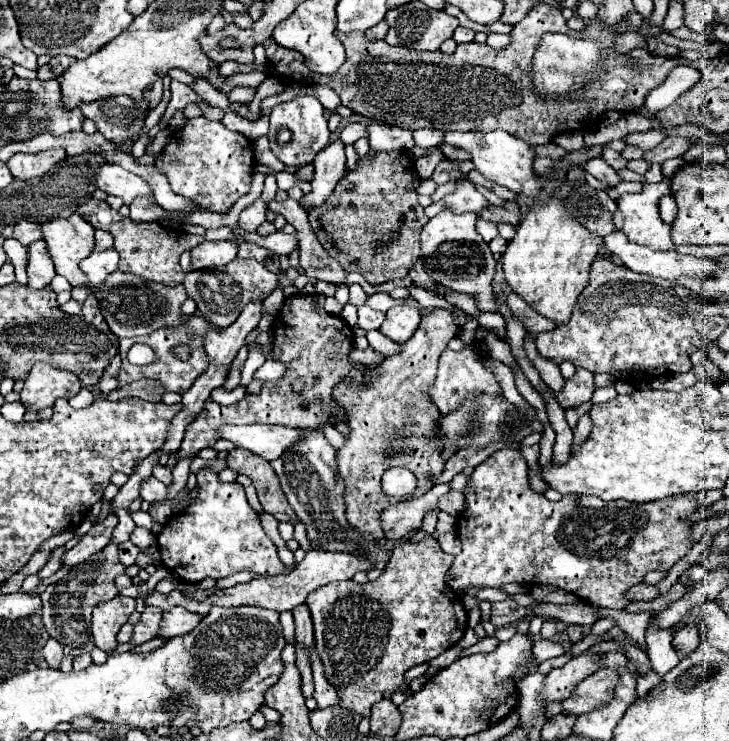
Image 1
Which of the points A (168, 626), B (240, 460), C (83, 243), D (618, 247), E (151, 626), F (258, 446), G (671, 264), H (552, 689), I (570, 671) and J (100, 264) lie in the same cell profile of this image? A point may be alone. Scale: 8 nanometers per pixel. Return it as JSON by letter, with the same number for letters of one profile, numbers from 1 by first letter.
{"A":1,"B":2,"C":3,"D":4,"E":5,"F":6,"G":4,"H":7,"I":7,"J":8}

